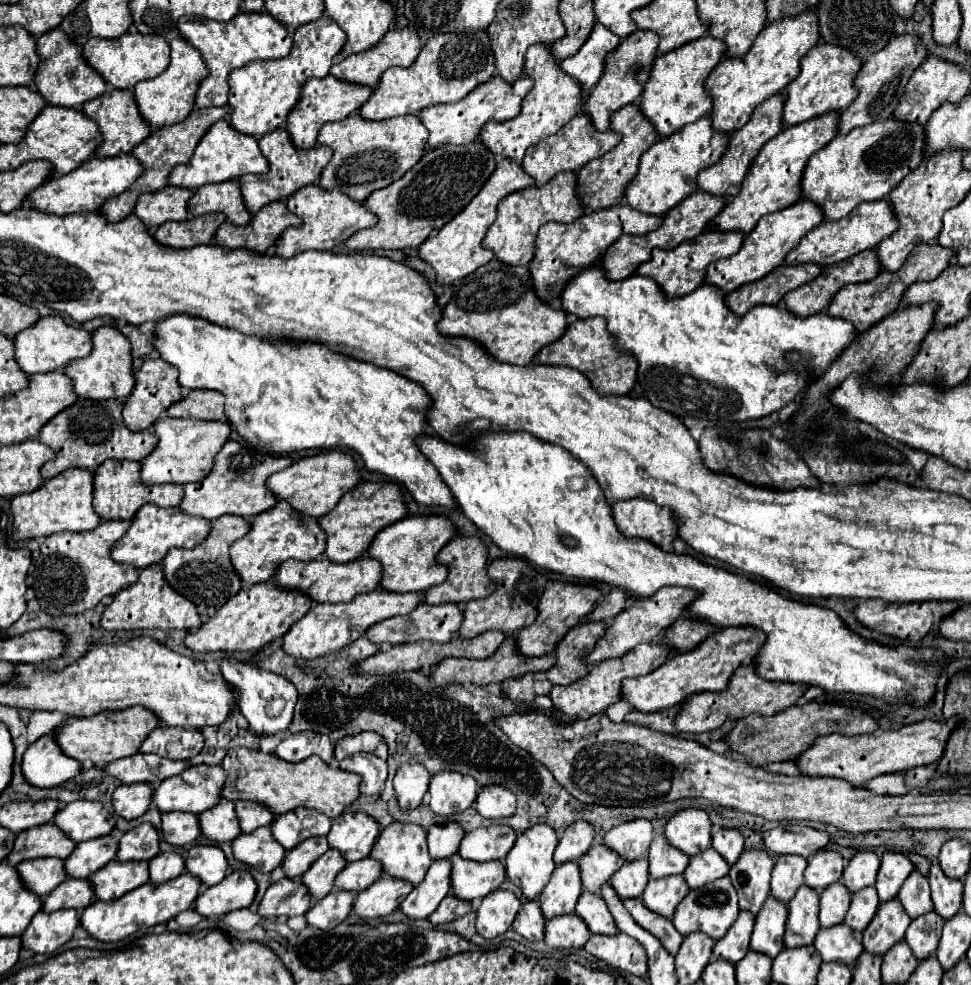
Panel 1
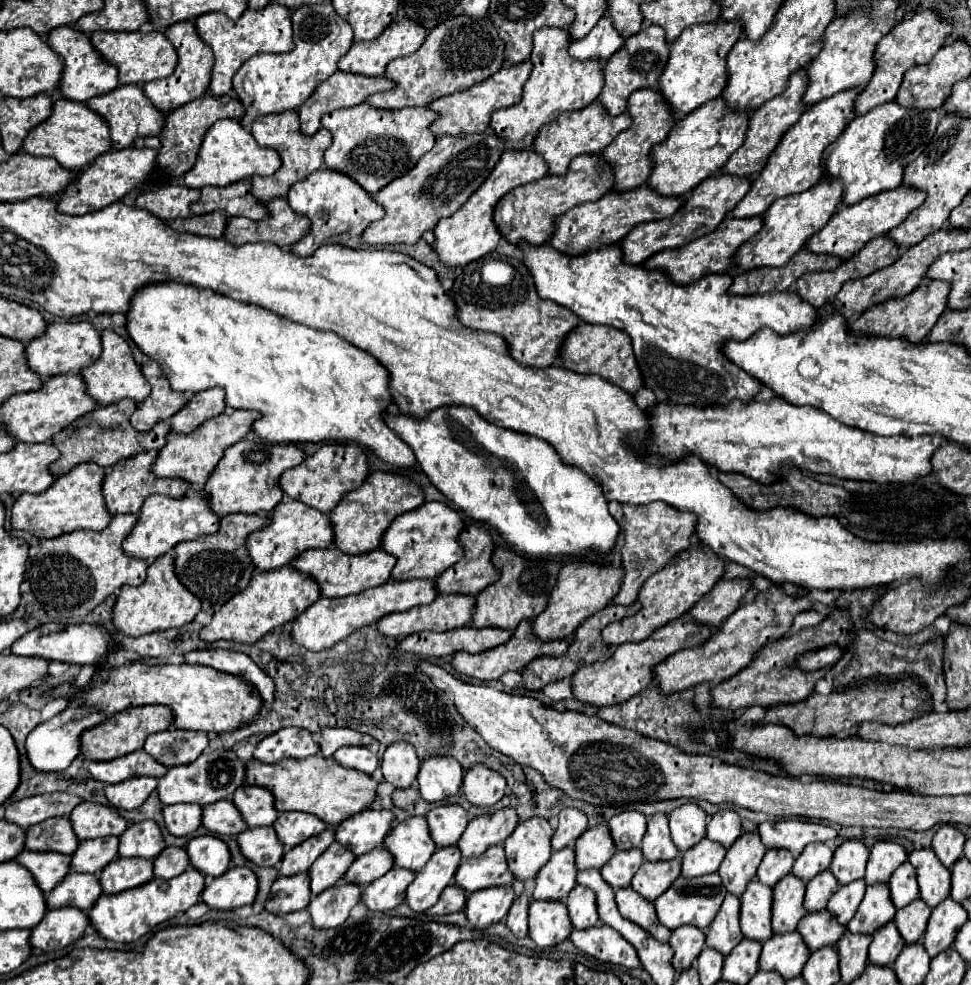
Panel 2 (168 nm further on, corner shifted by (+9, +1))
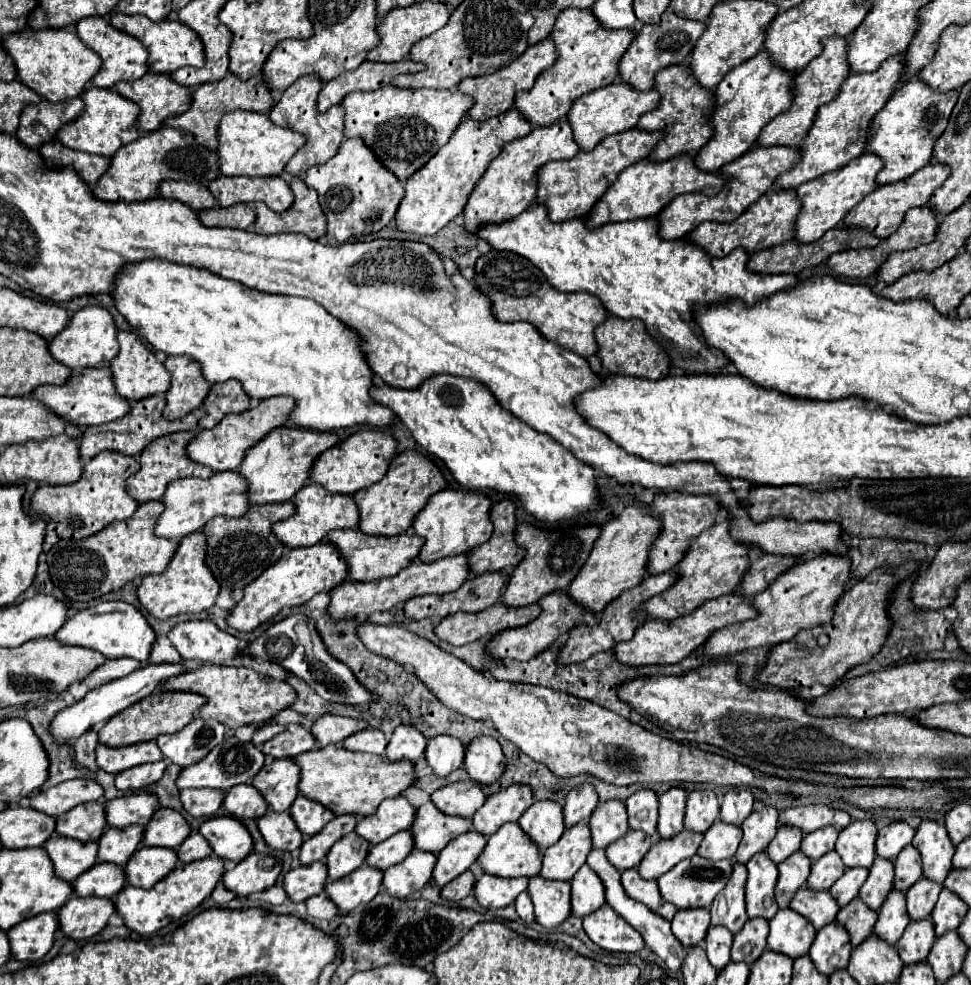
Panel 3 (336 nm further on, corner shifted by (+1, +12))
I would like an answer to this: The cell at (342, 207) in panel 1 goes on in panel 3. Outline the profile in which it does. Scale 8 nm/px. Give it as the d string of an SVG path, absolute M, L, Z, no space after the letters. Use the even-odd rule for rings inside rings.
M345 139L339 153L323 165L313 165L305 175L307 187L319 193L319 203L325 207L327 215L327 239L329 245L341 245L349 239L359 239L363 235L379 233L387 227L397 213L403 199L403 185L363 143L363 139Z

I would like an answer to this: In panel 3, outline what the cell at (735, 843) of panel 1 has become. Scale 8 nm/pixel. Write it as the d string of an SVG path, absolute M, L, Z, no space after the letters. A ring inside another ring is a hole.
M733 789L725 793L721 803L721 821L741 825L745 817L753 811L753 793L749 789Z

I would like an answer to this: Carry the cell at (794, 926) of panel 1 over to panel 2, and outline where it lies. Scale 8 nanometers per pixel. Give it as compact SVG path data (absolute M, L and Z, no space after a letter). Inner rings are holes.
M787 874L775 888L773 888L773 932L787 934L795 932L799 920L807 914L803 908L805 896L805 882Z

